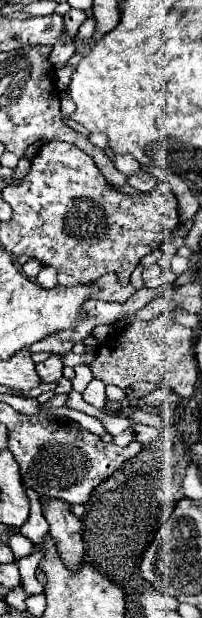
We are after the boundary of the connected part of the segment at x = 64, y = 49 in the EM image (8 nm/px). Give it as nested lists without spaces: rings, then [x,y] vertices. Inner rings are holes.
[[[67,40],[61,42],[61,44],[55,46],[53,52],[51,52],[51,66],[57,68],[57,70],[65,68],[65,66],[67,66],[67,60],[69,60],[73,54],[75,54],[73,42],[71,42],[71,40],[69,40],[69,42],[67,42]]]

